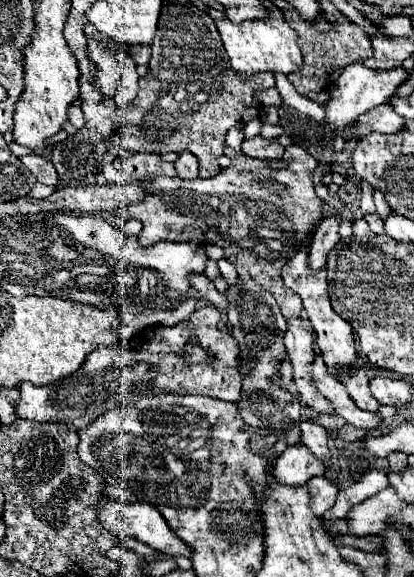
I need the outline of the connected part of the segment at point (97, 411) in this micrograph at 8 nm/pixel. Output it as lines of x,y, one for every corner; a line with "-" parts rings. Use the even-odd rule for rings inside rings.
204,305
196,309
190,319
172,327
146,327
130,343
118,343
114,347
100,345
94,349
94,353
88,355
82,369
66,379
44,387
22,383
18,387
20,403
16,411
22,419
72,423
82,429
110,411
114,405
134,405
138,399
156,393
198,393
222,401
238,401
242,387
236,361
238,343
228,333
218,329
220,317
221,313
216,307
-
192,335
200,341
202,347
212,351
216,357
214,363
184,363
182,349

